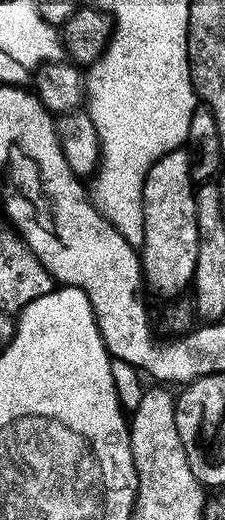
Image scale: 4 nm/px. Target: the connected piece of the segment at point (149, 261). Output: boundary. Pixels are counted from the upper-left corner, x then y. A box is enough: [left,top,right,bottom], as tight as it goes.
[141,149,197,297]

